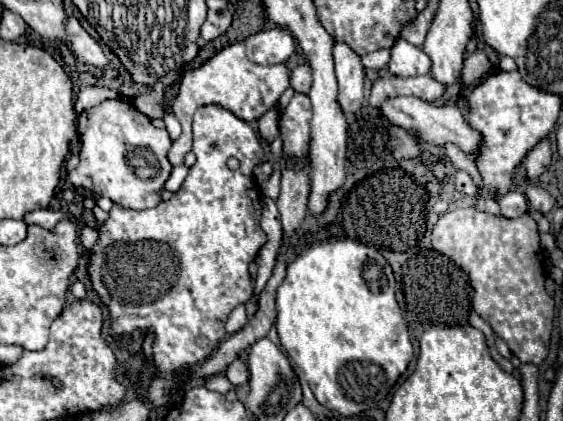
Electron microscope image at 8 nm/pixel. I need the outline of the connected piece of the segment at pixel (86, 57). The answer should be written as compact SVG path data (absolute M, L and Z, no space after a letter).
M76 16L68 18L68 36L70 36L70 50L76 60L80 60L82 64L96 66L100 70L108 68L110 62L104 52L104 46L82 28Z

